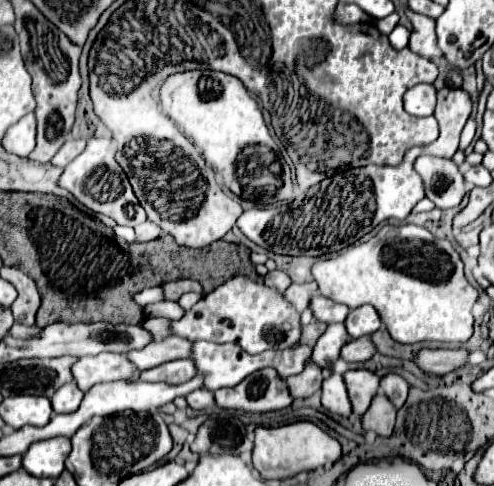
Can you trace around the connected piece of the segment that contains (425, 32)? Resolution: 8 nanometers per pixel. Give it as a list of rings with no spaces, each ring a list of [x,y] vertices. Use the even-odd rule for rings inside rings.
[[[406,9],[406,13],[408,13],[408,19],[412,21],[412,35],[410,35],[408,47],[420,57],[428,57],[428,59],[442,57],[442,53],[436,45],[436,35],[434,35],[436,21],[430,17],[412,13],[410,9]]]

